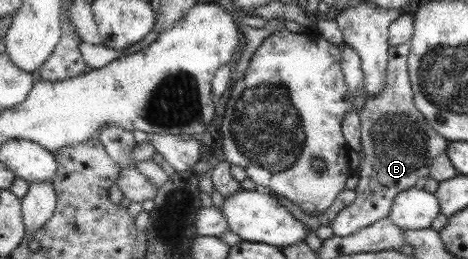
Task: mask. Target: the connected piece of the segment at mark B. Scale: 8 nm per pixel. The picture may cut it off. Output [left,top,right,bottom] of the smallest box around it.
[331,42,450,237]

